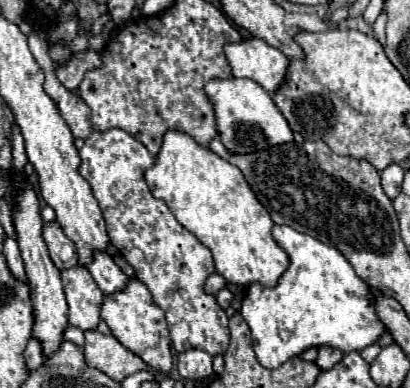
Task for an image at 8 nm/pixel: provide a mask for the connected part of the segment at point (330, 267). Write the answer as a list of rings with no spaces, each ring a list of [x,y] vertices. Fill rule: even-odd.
[[[276,225],[272,233],[280,247],[288,253],[290,267],[276,287],[252,283],[240,309],[250,327],[252,347],[260,365],[276,369],[310,347],[326,345],[346,355],[376,343],[386,331],[386,325],[376,315],[376,297],[356,275],[350,261],[336,247],[294,231],[292,227]]]

